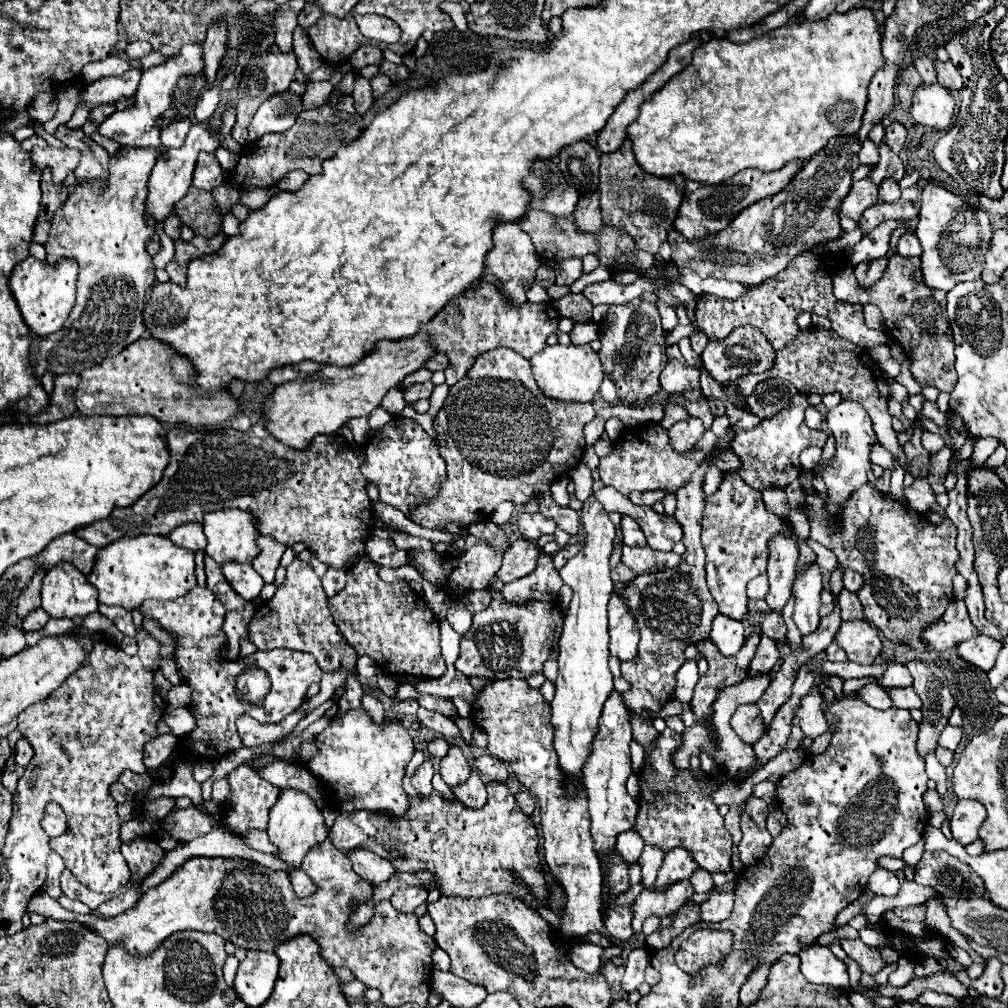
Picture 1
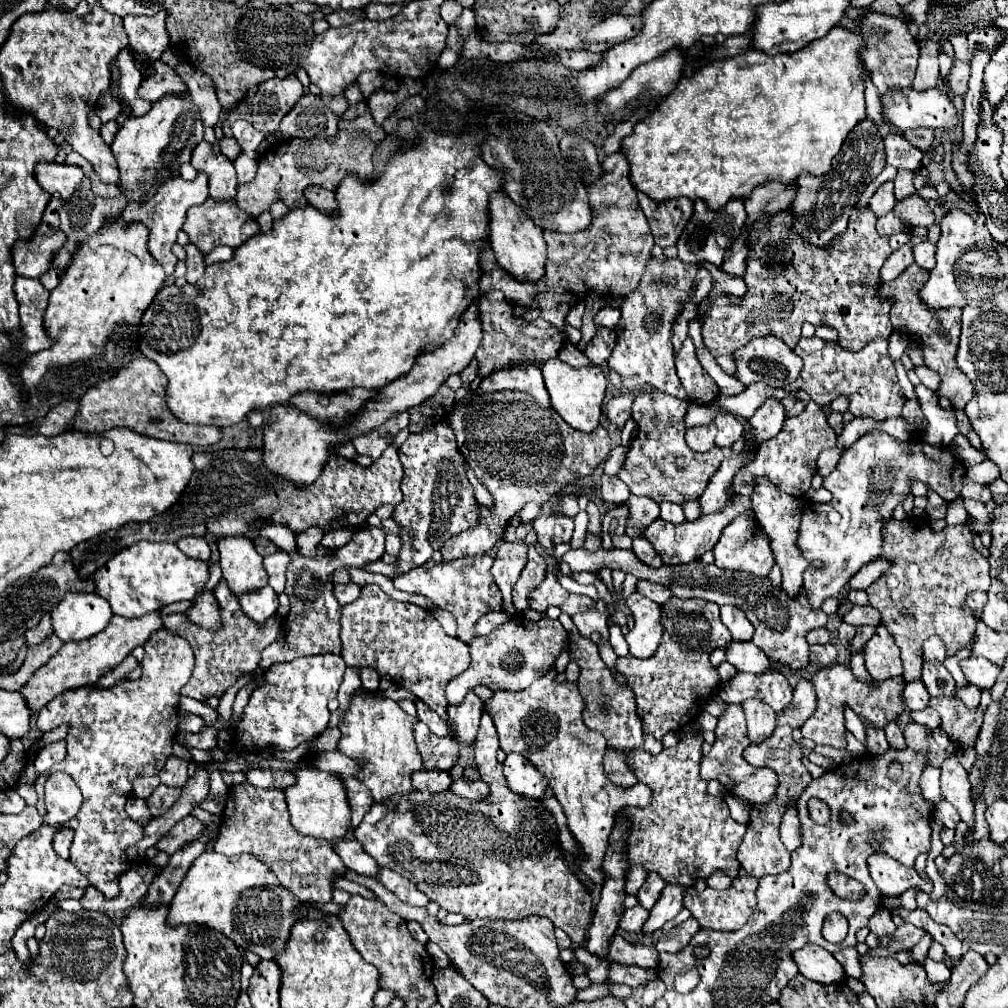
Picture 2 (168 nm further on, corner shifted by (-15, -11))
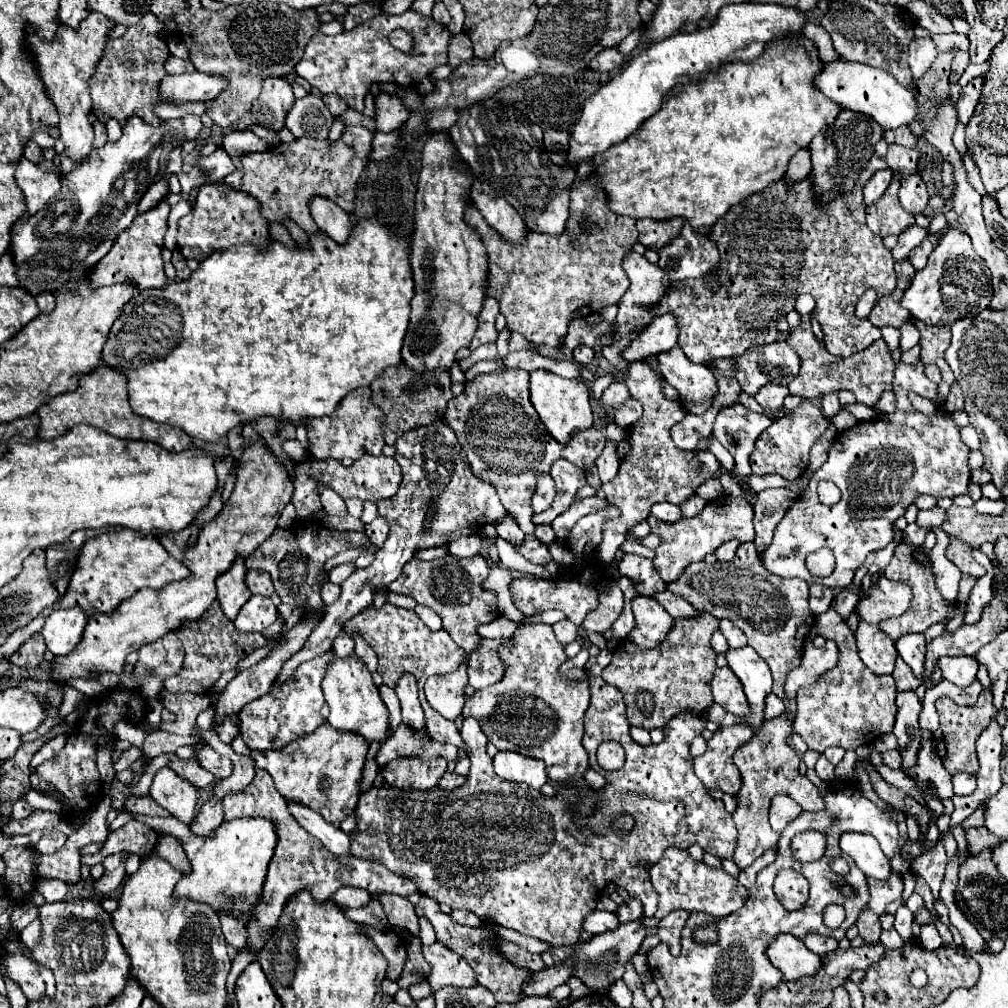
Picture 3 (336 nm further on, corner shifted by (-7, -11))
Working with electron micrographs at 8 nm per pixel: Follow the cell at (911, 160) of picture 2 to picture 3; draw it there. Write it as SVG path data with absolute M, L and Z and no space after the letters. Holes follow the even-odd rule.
M907 125L897 127L895 131L885 131L885 141L887 143L899 143L905 147L917 147L917 135L911 133L911 129Z

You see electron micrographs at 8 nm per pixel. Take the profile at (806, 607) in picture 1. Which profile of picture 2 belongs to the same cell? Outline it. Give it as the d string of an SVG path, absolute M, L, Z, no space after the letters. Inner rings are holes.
M875 429L865 433L843 451L837 467L823 479L823 487L833 493L833 501L827 505L805 507L799 529L799 547L809 563L821 563L821 567L809 565L803 575L809 607L813 611L819 611L825 599L839 595L851 575L879 555L883 519L889 519L895 505L905 499L911 479L923 481L945 501L959 497L965 467L949 449L921 443L919 433L907 443L907 449L909 451L905 453L903 443L885 431Z

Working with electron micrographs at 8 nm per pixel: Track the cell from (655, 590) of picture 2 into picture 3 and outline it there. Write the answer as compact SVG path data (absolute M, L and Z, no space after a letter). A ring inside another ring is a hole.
M663 591L663 593L655 595L655 601L659 601L667 609L667 613L673 615L675 619L683 619L683 617L685 619L695 619L695 617L701 615L699 609L695 609L687 599L679 597L679 595L671 593L671 591Z

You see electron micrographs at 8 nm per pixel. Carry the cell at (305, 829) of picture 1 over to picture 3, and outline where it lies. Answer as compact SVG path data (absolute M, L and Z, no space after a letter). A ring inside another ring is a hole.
M325 721L313 733L301 735L299 739L291 741L287 747L271 749L271 751L251 751L241 737L233 741L233 751L239 755L247 755L255 761L257 769L265 769L273 781L277 791L285 799L293 799L311 807L335 827L355 809L359 799L359 783L363 779L363 765L369 743L363 741L363 735L353 731L339 731Z

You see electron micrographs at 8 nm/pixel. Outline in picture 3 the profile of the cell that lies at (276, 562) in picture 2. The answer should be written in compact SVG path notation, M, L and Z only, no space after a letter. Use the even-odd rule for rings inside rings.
M247 571L245 583L247 583L247 589L253 595L265 595L265 597L269 597L275 591L271 577L267 573L263 573L263 571Z

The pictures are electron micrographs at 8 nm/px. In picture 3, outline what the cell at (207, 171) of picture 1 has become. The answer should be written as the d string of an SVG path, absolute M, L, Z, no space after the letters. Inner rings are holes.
M217 147L217 151L209 157L199 157L199 167L209 171L209 183L223 181L223 177L233 173L233 161L223 147Z

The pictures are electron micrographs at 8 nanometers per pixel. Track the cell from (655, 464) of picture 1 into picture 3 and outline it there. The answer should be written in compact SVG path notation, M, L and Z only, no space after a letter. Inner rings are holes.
M635 361L627 369L625 383L631 391L631 397L643 405L643 417L629 427L631 451L621 459L619 473L611 483L603 485L605 497L611 505L617 505L621 517L617 520L606 521L603 528L603 543L597 549L597 559L603 563L611 563L615 559L617 549L625 541L625 533L647 519L651 507L655 503L673 503L681 505L687 501L695 489L705 483L703 475L711 475L719 465L717 457L709 451L681 451L675 447L671 439L671 427L685 417L685 411L679 401L669 401L663 393L663 379L647 361Z

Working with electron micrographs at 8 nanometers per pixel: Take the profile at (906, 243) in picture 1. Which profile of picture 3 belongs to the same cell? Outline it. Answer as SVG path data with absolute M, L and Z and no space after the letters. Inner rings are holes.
M925 239L921 245L917 245L915 249L911 249L911 255L909 255L909 261L915 269L923 269L927 265L927 259L931 255L931 251L935 249L933 241L931 239Z

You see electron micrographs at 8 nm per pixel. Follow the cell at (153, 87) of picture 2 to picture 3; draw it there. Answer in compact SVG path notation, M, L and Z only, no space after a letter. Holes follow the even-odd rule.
M187 73L187 75L167 75L161 85L161 97L167 103L183 105L193 101L213 101L219 93L227 89L227 81L223 77L207 75L207 73Z

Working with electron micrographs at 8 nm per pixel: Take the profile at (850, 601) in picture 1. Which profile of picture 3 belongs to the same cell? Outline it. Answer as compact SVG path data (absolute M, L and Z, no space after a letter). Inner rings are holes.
M807 641L801 655L801 665L793 669L791 675L787 677L785 697L795 699L801 687L807 687L819 681L821 675L825 675L829 669L837 665L837 657L839 657L839 649L833 641L827 641L825 647L815 647L811 641Z

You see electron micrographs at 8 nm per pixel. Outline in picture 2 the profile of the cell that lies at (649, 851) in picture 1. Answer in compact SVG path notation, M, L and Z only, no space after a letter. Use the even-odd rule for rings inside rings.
M649 873L645 885L643 885L643 887L639 889L639 893L637 893L639 903L641 903L643 907L651 909L651 907L655 905L655 901L659 899L659 895L661 895L661 891L663 891L665 885L667 885L667 883L663 881L663 877L659 877L659 875L655 875L655 873Z

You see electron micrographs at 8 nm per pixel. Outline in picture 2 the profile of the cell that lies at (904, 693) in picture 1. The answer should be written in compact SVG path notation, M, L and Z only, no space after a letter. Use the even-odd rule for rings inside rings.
M933 697L929 707L937 709L941 727L947 731L955 747L967 747L975 743L983 723L981 709L967 709L957 697Z

